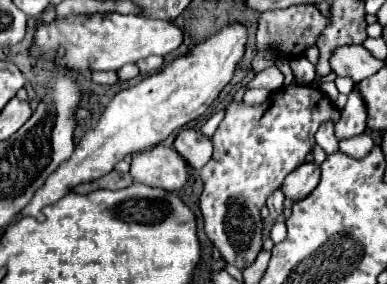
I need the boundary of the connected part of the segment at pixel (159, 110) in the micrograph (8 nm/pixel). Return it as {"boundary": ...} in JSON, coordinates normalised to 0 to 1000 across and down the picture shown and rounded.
{"boundary":[[[599,81],[558,109],[558,123],[543,123],[532,151],[506,158],[486,194],[470,194],[470,208],[450,208],[408,257],[372,271],[357,299],[300,327],[295,349],[279,363],[274,391],[264,398],[258,426],[217,468],[186,553],[171,560],[119,630],[114,658],[103,658],[103,673],[93,673],[93,687],[83,694],[83,715],[72,715],[72,729],[62,729],[62,743],[52,743],[41,771],[57,771],[57,757],[103,750],[109,729],[160,701],[196,651],[238,644],[279,616],[326,546],[346,546],[357,532],[398,518],[419,504],[439,468],[512,419],[553,363],[568,320],[599,285],[610,229],[630,201],[636,144],[636,95],[625,81]]]}

